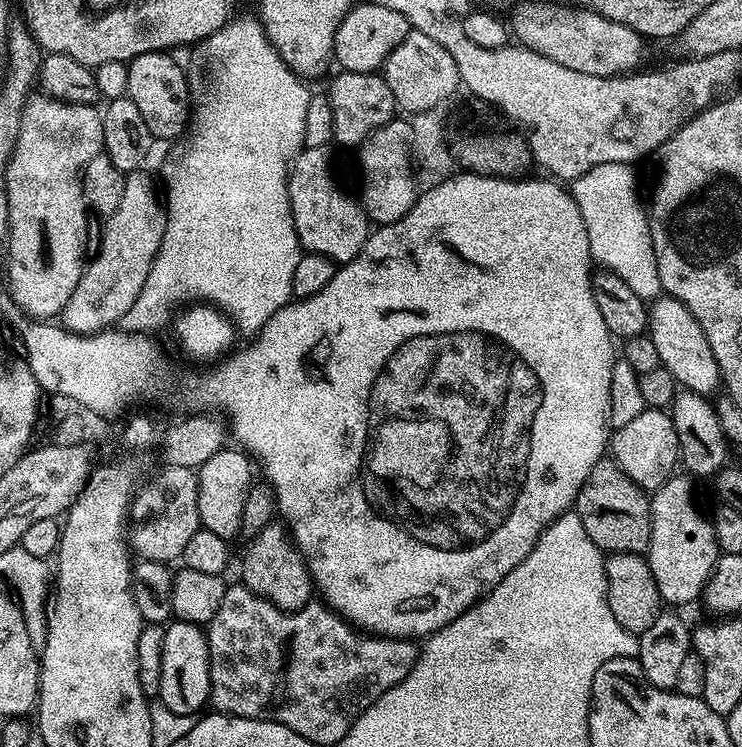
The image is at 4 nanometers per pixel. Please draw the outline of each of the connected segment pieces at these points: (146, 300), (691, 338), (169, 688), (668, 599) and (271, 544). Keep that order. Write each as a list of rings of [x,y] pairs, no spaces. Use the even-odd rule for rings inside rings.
[[[264,27],[256,28],[256,32],[244,32],[236,44],[240,48],[216,48],[216,40],[208,37],[207,41],[212,43],[212,48],[207,55],[212,60],[212,73],[208,76],[208,85],[200,96],[200,101],[195,101],[194,111],[190,116],[190,127],[186,135],[175,145],[176,149],[164,160],[164,184],[168,187],[166,192],[166,211],[168,221],[166,222],[166,234],[162,234],[162,242],[154,262],[150,266],[150,274],[146,274],[146,286],[142,286],[142,294],[126,310],[121,318],[119,327],[126,332],[151,333],[151,328],[160,328],[168,320],[168,315],[175,308],[183,309],[185,306],[211,306],[219,310],[234,325],[237,333],[245,332],[248,338],[255,337],[260,327],[279,308],[293,299],[292,279],[294,278],[294,266],[298,266],[298,258],[302,255],[300,239],[294,226],[294,218],[290,210],[290,198],[288,197],[288,170],[296,153],[300,151],[304,142],[304,127],[306,126],[306,106],[310,89],[305,81],[296,73],[292,72],[282,62],[282,58],[273,48],[272,43],[264,35]]]
[[[661,294],[651,301],[648,308],[648,326],[646,334],[658,350],[660,367],[670,370],[681,389],[696,392],[699,396],[711,397],[721,387],[720,367],[702,334],[702,326],[690,314],[690,310],[681,300],[667,294]]]
[[[173,619],[164,629],[162,638],[162,678],[159,703],[174,714],[196,716],[203,704],[209,703],[210,668],[208,666],[208,639],[201,625]]]
[[[674,474],[650,496],[652,537],[648,543],[646,559],[663,603],[668,606],[688,604],[691,600],[699,601],[718,559],[712,521],[700,513],[700,508],[692,497],[693,481],[687,475],[680,475]]]
[[[280,522],[267,524],[261,532],[251,537],[244,561],[240,564],[240,576],[245,588],[255,596],[269,600],[275,608],[283,612],[296,612],[309,603],[314,596],[314,585],[304,565],[304,559],[296,551],[285,525]]]

